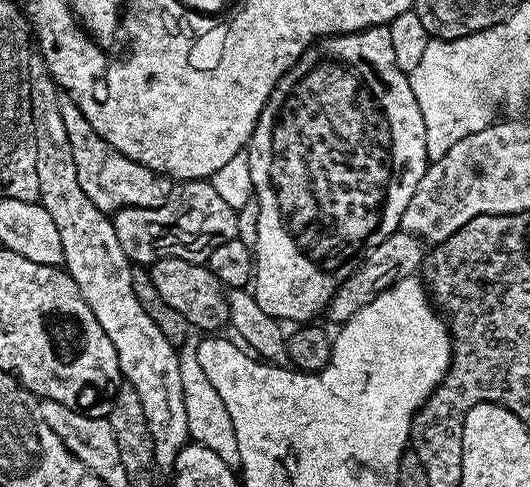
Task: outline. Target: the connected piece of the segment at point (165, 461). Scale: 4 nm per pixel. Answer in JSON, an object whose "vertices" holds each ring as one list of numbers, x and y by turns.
{"vertices":[[33,53,29,56,29,100,31,101,31,117,33,118,33,132,35,133,35,169,39,173,39,200,41,206,47,209,47,213,51,213,51,221,55,221,55,229,59,229,59,241,61,242,61,257,63,260,64,270,75,281,75,285,79,285,79,293,83,293,83,297,87,301,87,305,91,309,91,313,95,313,95,321,99,321,99,325,103,325,103,333,107,333,107,337,111,337,111,345,115,345,115,353,117,360,121,366,121,373,124,382,130,383,135,387,139,398,143,403,144,416,147,419,147,426,151,429,151,437,154,439,154,461,158,468,172,468,181,450,190,442,189,430,187,429,187,405,183,401,183,377,181,376,181,357,178,348,171,341,167,341,167,337,163,337,163,329,159,329,159,325,155,325,155,321,151,321,151,317,147,317,147,309,143,309,143,305,139,305,139,297,135,297,135,289,133,288,133,267,131,261,123,253,123,245,119,245,119,237,115,237,115,229,113,228,113,220,104,211,91,201,91,197,87,197,87,193,83,193,83,185,79,185,79,177,75,173,75,156,71,154,71,141,67,141,67,129,63,126,63,116,59,114,59,97,62,92,59,90,57,83,53,80,53,75,49,72,49,67,45,63,45,58,39,53]]}

